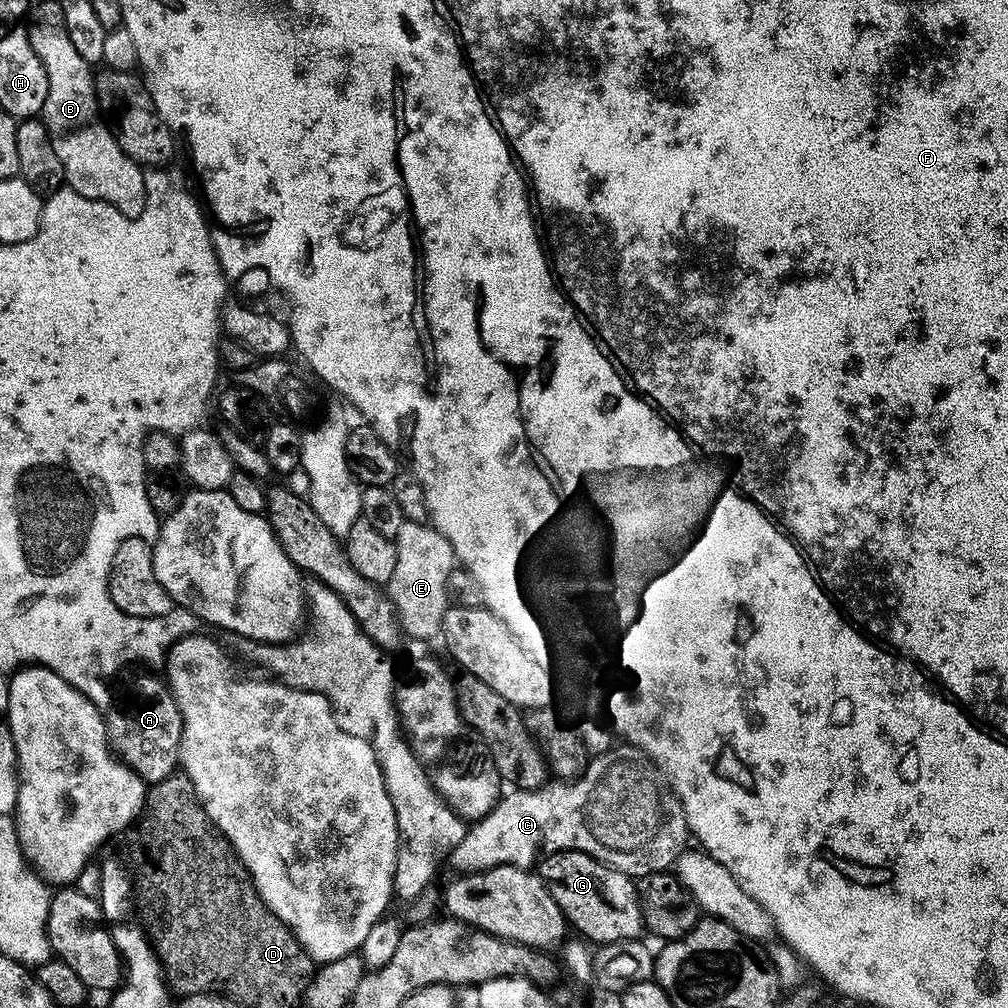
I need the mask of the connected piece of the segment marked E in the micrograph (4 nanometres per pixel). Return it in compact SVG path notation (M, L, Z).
M406 522L402 530L398 530L394 539L398 550L398 562L394 566L394 574L386 586L386 592L396 608L396 617L400 619L403 635L413 636L416 640L437 639L440 636L444 612L450 607L446 594L446 578L454 567L450 542L446 542L446 538L442 538L442 534L433 528L431 523L419 524L418 522Z

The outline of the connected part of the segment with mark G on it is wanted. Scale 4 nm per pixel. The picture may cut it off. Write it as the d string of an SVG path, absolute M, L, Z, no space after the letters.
M552 852L539 861L538 875L562 910L564 919L585 936L585 941L593 940L593 945L599 946L619 940L635 940L641 935L644 919L636 886L633 877L625 872L603 864L585 852Z

